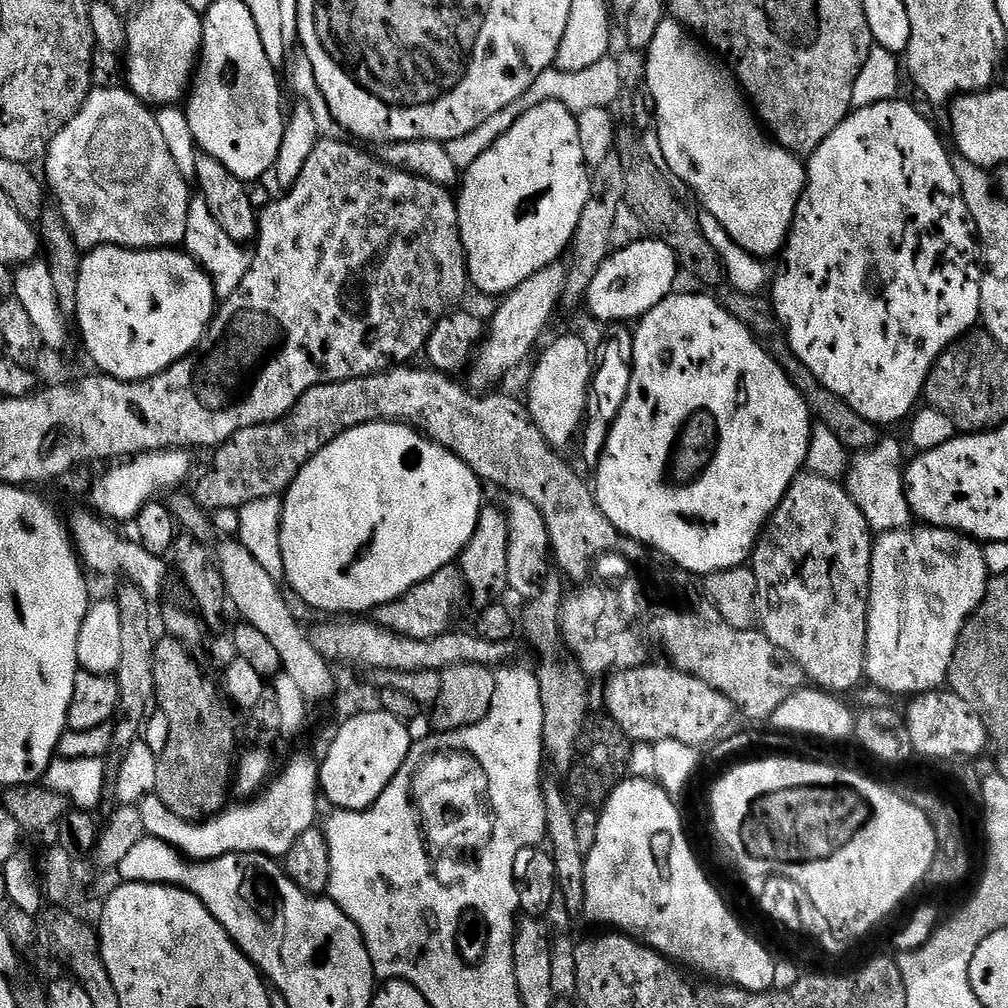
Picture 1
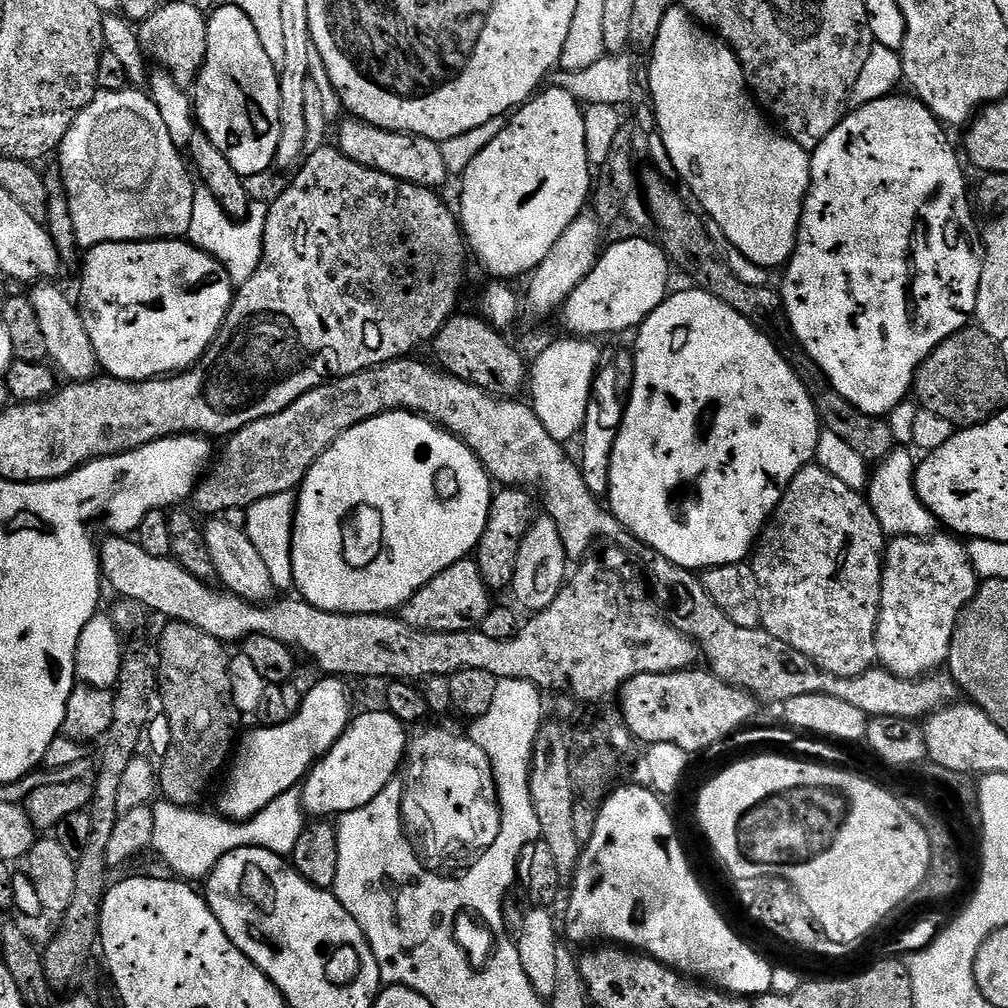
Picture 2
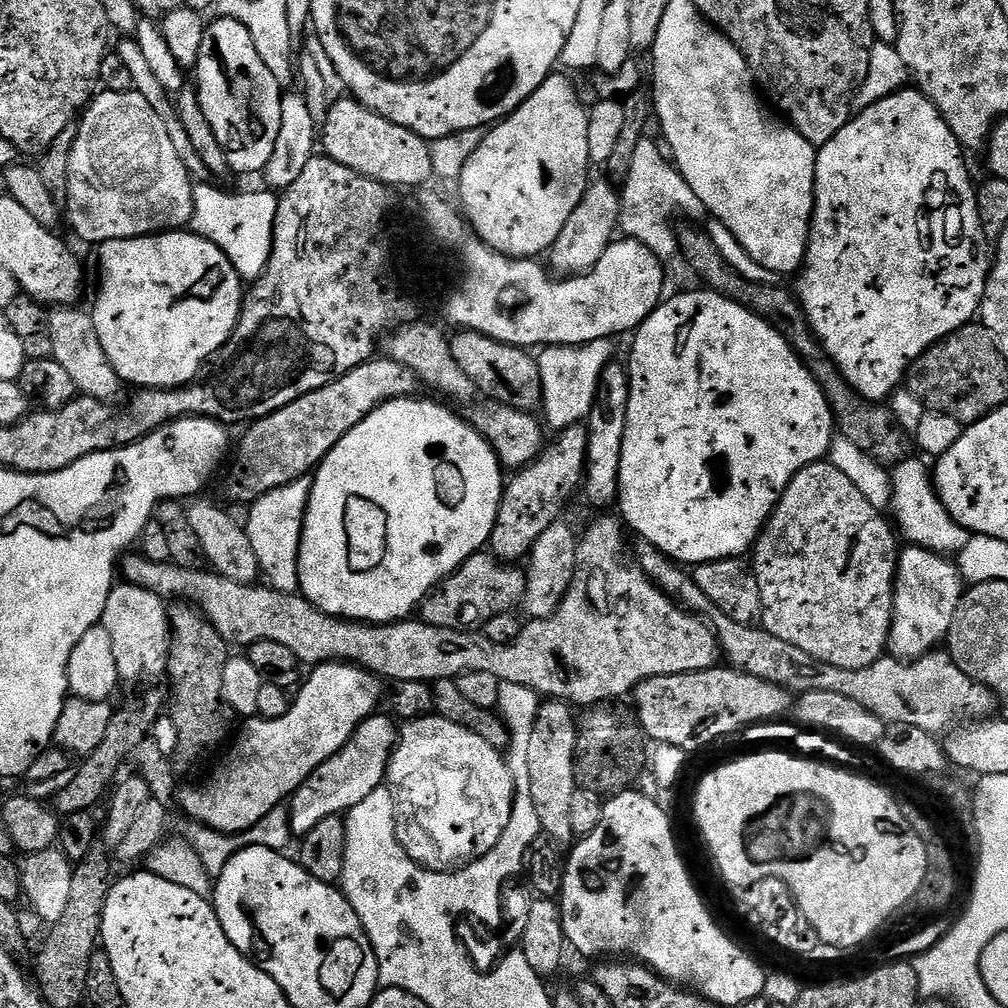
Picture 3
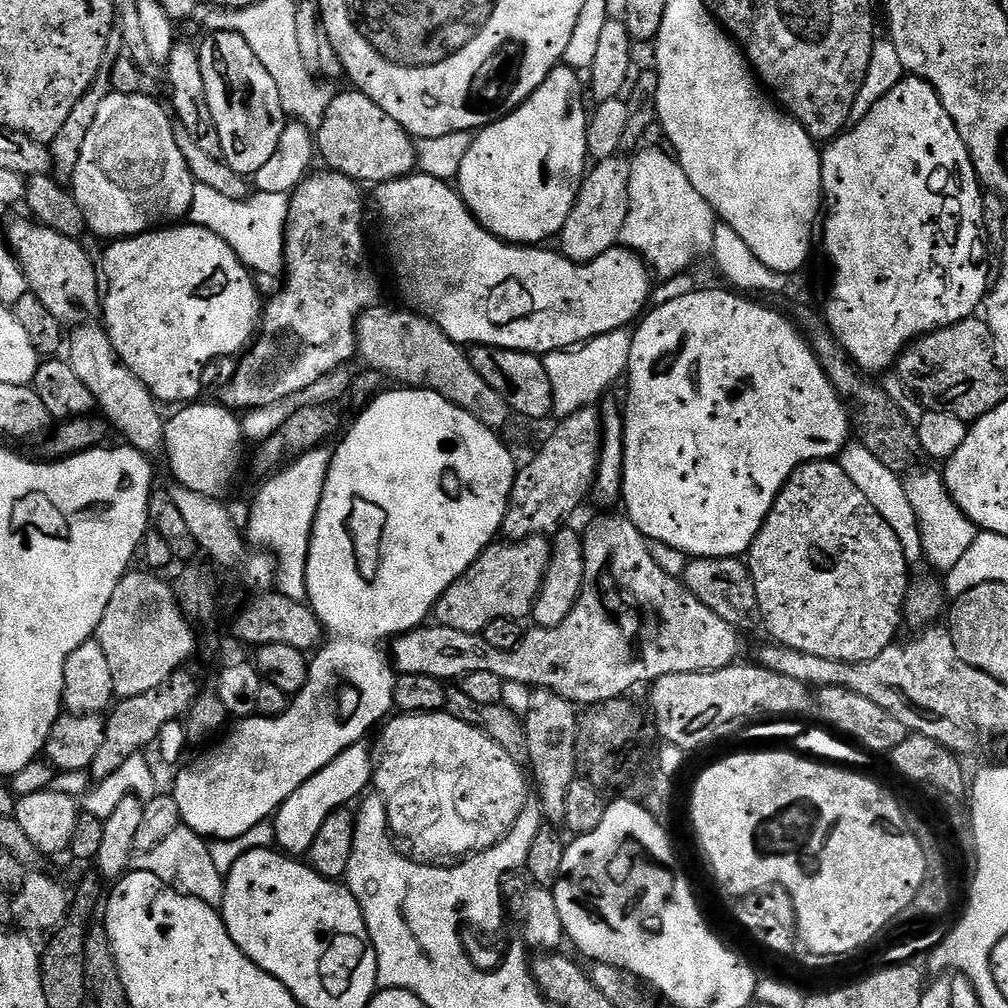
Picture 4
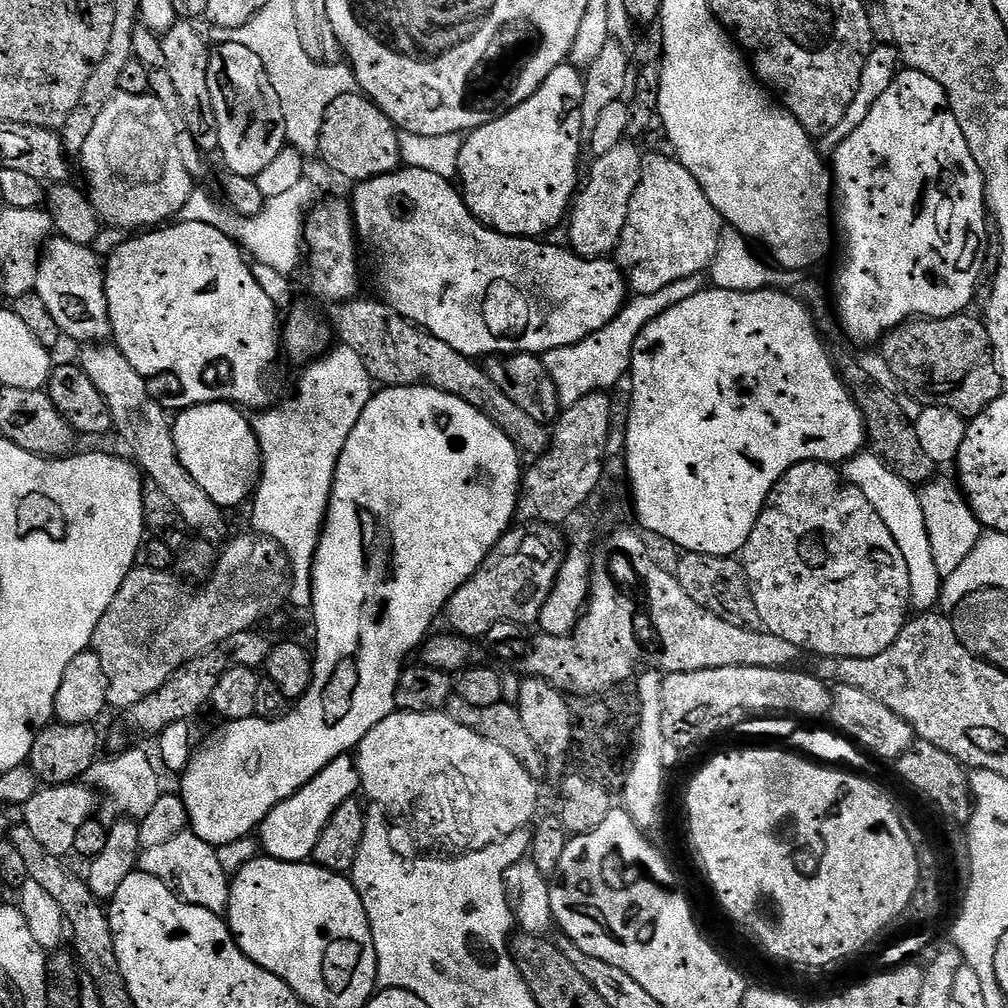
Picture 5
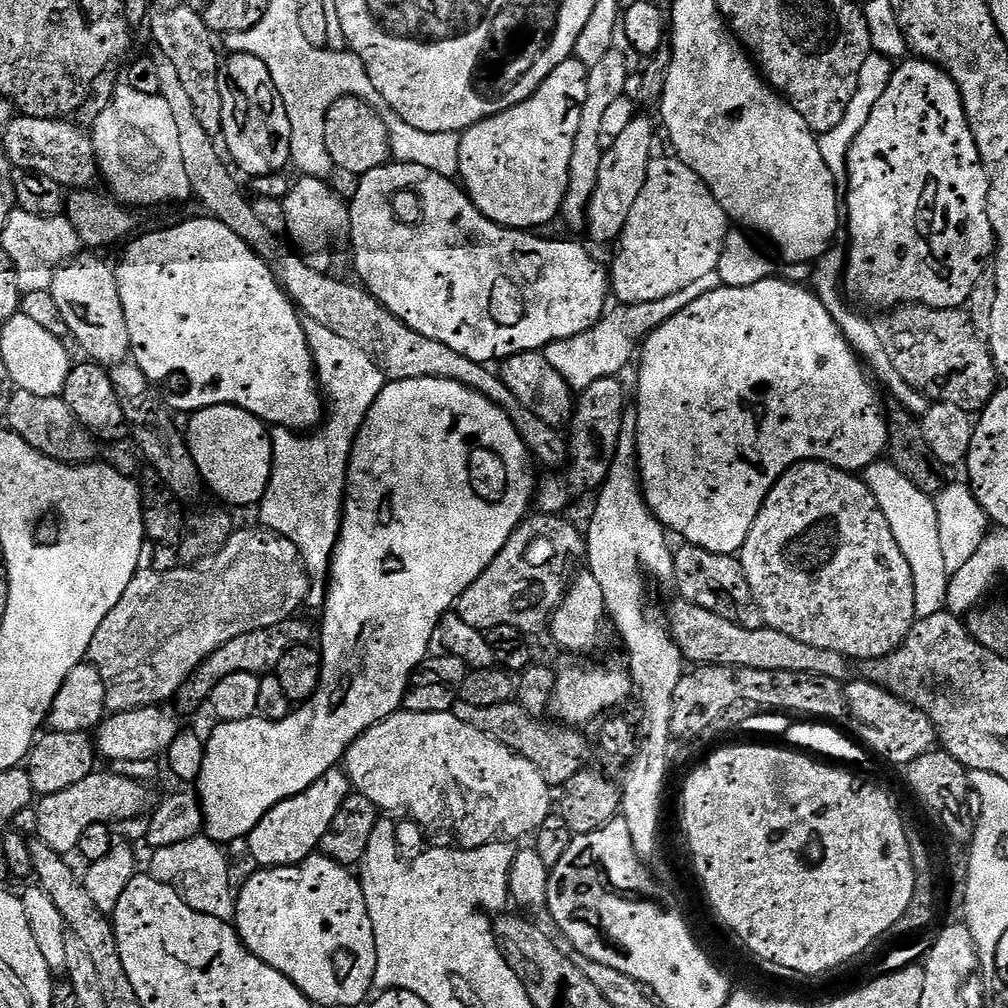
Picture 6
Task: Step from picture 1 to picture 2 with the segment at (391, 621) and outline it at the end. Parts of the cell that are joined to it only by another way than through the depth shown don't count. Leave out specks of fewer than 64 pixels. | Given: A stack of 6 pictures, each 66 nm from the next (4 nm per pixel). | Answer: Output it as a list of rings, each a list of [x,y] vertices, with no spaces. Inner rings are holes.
[[[465,558],[454,562],[454,566],[446,566],[442,574],[430,578],[430,582],[426,582],[426,586],[419,588],[404,607],[399,609],[398,615],[401,620],[414,626],[414,630],[419,632],[470,632],[479,629],[482,618],[486,618],[488,611],[494,607],[491,595],[493,596],[493,593],[480,572],[480,565],[475,559]]]

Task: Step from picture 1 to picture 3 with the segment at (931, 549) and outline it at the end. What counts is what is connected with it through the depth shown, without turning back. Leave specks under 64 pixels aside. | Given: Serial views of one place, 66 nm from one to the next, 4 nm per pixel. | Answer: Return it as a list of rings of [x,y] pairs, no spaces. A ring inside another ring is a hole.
[[[915,546],[905,549],[905,552],[903,549],[899,553],[896,561],[896,589],[892,591],[892,625],[888,634],[888,648],[893,657],[907,662],[939,649],[947,641],[950,622],[954,622],[954,610],[958,610],[958,602],[966,591],[966,581],[947,555]]]

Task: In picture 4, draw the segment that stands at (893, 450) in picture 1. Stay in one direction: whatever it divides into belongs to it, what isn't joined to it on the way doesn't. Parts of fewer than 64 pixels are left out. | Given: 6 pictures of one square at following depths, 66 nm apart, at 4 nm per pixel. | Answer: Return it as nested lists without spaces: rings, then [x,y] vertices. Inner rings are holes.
[[[913,471],[904,480],[906,498],[914,508],[927,563],[932,563],[940,574],[947,574],[973,545],[978,529],[974,522],[970,522],[970,518],[966,518],[966,514],[962,514],[962,510],[958,510],[954,498],[950,498],[944,485],[943,475],[939,471],[920,471]]]

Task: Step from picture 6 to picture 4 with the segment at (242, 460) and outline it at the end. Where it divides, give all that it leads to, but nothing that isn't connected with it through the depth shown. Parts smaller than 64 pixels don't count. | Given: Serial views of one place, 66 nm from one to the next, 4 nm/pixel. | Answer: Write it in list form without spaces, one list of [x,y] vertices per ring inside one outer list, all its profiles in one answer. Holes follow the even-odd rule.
[[[219,402],[204,403],[189,403],[173,411],[176,413],[172,417],[167,417],[162,452],[163,455],[168,455],[168,468],[179,487],[220,498],[231,486],[232,479],[240,468],[246,441],[237,413],[233,409],[226,408]]]

